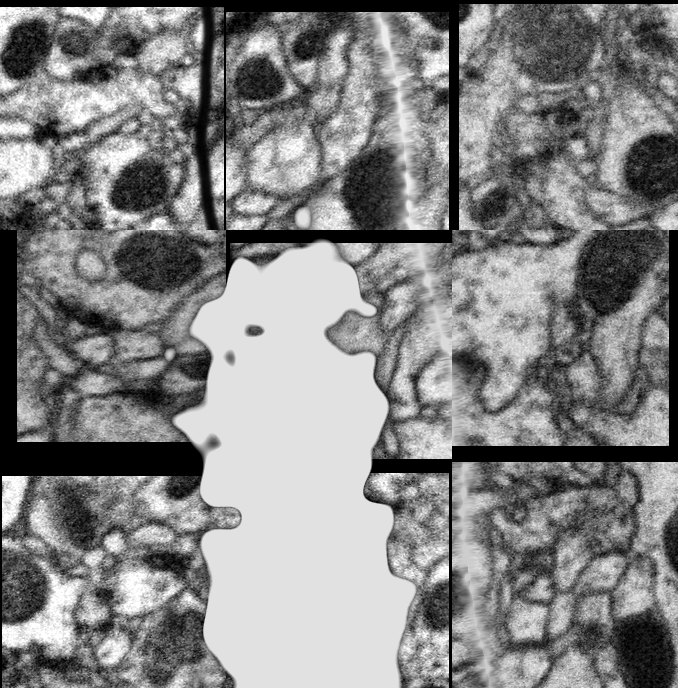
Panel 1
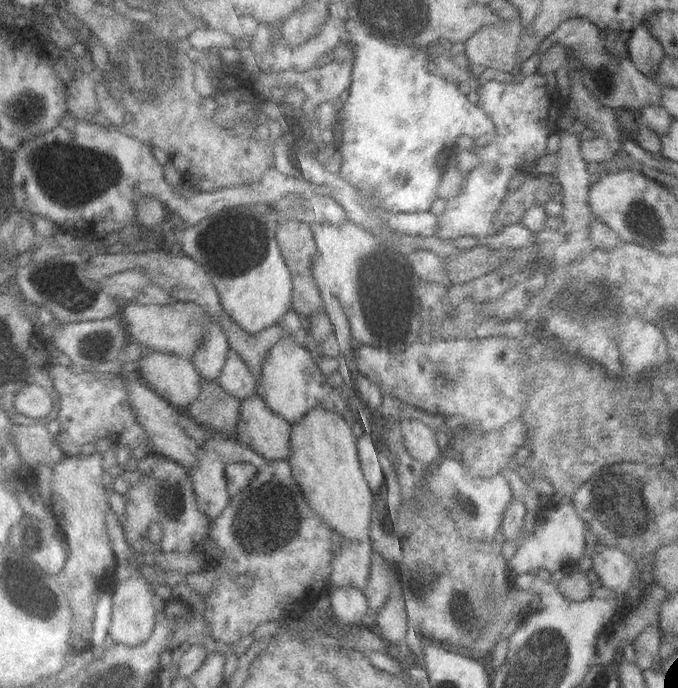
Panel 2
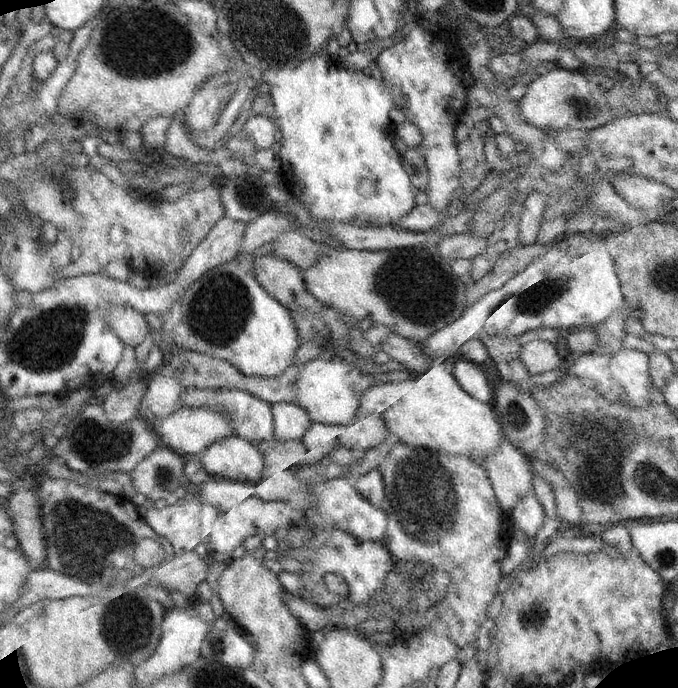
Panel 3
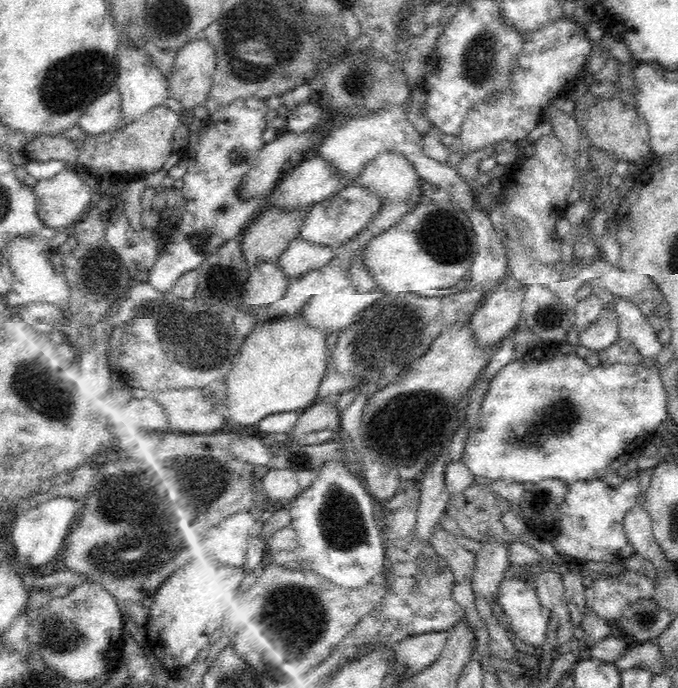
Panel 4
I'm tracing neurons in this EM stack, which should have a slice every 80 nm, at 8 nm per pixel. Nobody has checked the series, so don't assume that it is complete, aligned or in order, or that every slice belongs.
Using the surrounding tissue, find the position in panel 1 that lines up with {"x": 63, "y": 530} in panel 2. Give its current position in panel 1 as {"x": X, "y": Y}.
{"x": 88, "y": 75}

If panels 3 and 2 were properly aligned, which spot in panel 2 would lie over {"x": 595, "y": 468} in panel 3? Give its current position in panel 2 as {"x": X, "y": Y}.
{"x": 419, "y": 571}

